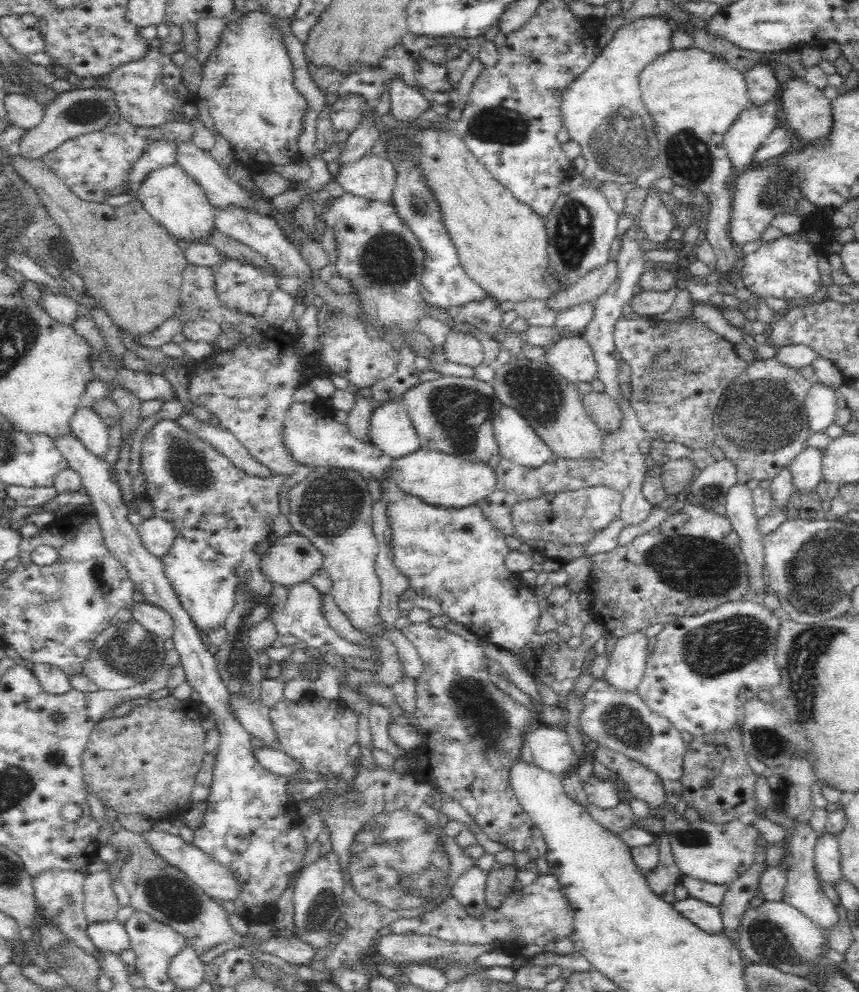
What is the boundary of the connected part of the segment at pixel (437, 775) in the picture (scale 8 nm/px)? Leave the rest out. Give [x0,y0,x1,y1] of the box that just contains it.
[402,621,547,859]

